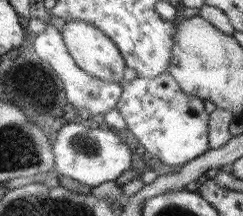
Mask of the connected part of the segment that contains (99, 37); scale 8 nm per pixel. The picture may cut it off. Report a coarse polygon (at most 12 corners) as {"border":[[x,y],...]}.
{"border":[[80,19],[59,30],[74,64],[102,81],[123,82],[110,38]]}

